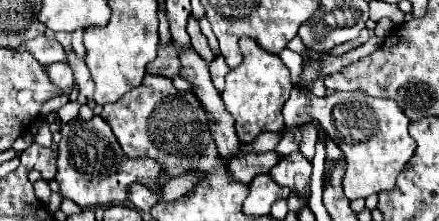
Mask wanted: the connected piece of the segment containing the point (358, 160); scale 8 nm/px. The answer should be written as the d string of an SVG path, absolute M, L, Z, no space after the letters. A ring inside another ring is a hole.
M292 89L288 103L284 105L286 127L300 127L312 117L330 135L330 139L344 151L348 169L344 173L344 195L348 199L366 199L384 189L396 187L398 173L414 155L414 139L408 133L410 119L394 99L368 97L364 93L332 93L326 97L300 95Z

